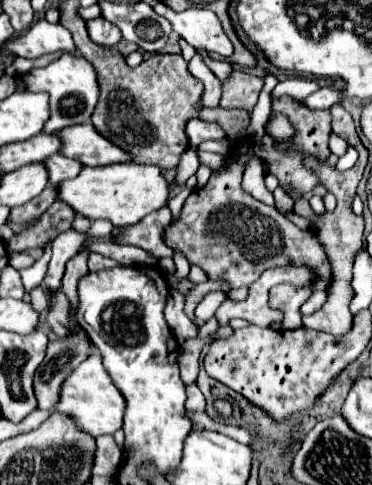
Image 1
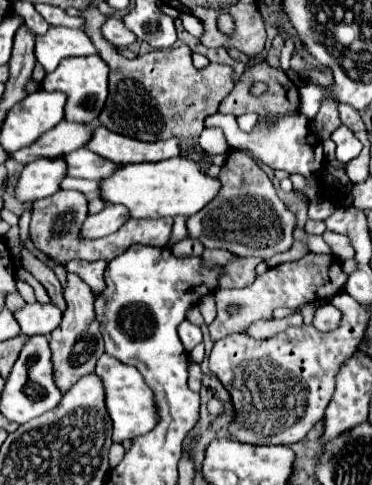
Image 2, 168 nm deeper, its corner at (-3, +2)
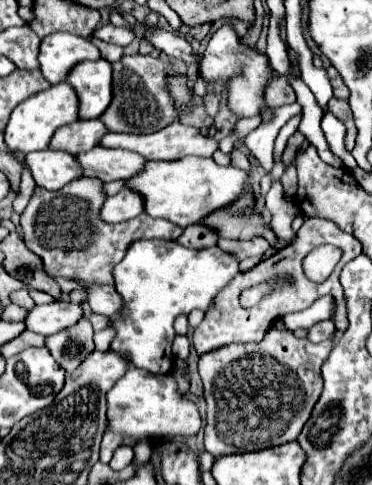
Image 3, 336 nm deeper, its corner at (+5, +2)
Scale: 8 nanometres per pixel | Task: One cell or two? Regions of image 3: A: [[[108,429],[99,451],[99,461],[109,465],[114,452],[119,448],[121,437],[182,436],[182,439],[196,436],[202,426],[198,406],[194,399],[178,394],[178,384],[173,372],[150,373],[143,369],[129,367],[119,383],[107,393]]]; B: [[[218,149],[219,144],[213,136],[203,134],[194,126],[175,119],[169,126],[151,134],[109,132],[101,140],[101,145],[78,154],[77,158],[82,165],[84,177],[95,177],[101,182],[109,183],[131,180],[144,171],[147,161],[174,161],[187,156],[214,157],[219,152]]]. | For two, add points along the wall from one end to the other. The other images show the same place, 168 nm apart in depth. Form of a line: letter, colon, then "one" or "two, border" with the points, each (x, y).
A: one
B: two, border (100, 145), (136, 151), (146, 161)

